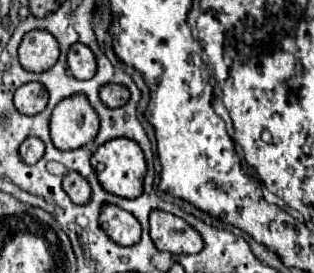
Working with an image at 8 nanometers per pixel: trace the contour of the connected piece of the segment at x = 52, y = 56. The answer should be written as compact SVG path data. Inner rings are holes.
M48 31L26 33L18 47L20 65L26 71L34 71L34 73L42 73L50 69L58 61L58 55L60 55L58 43Z

